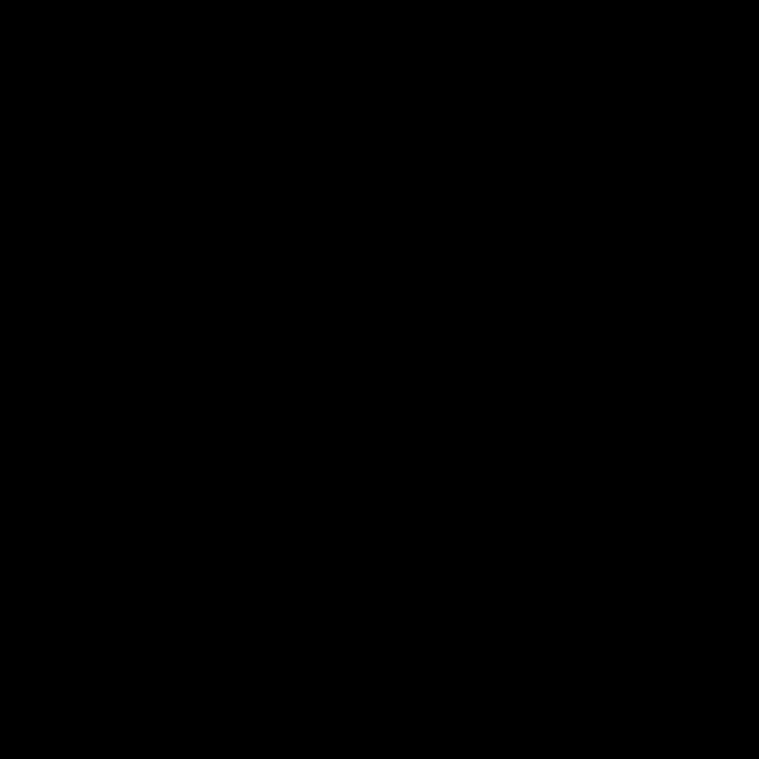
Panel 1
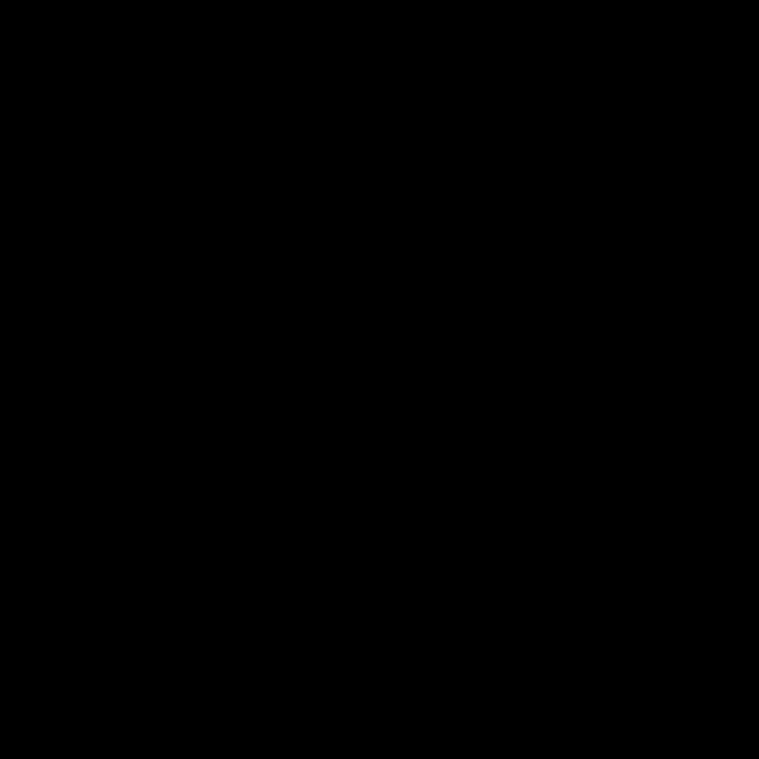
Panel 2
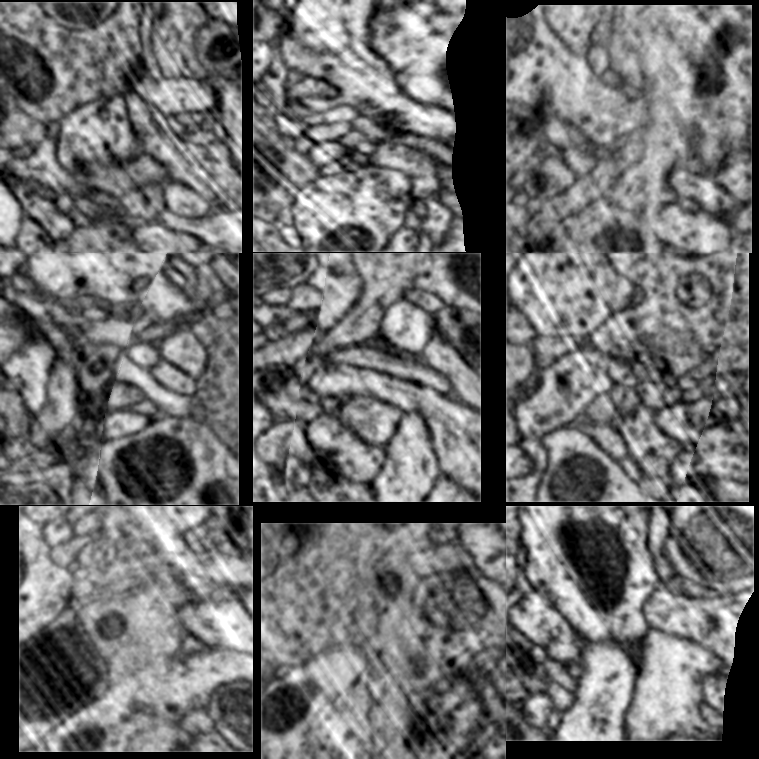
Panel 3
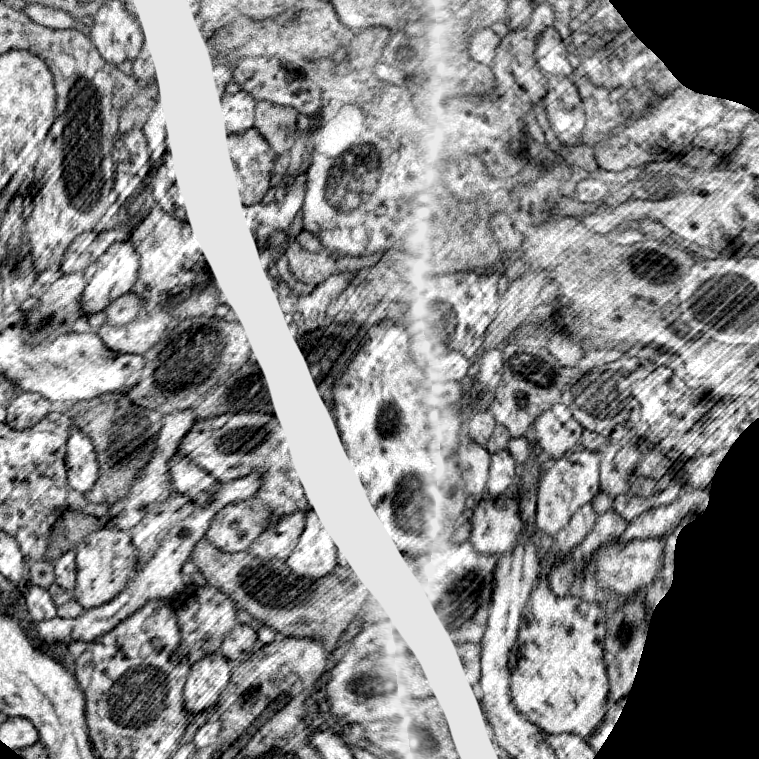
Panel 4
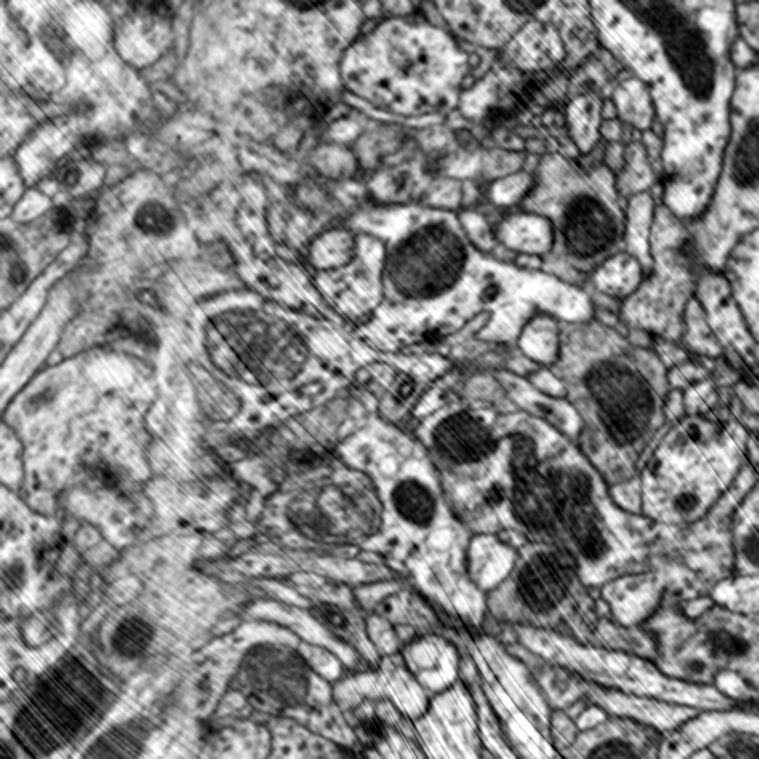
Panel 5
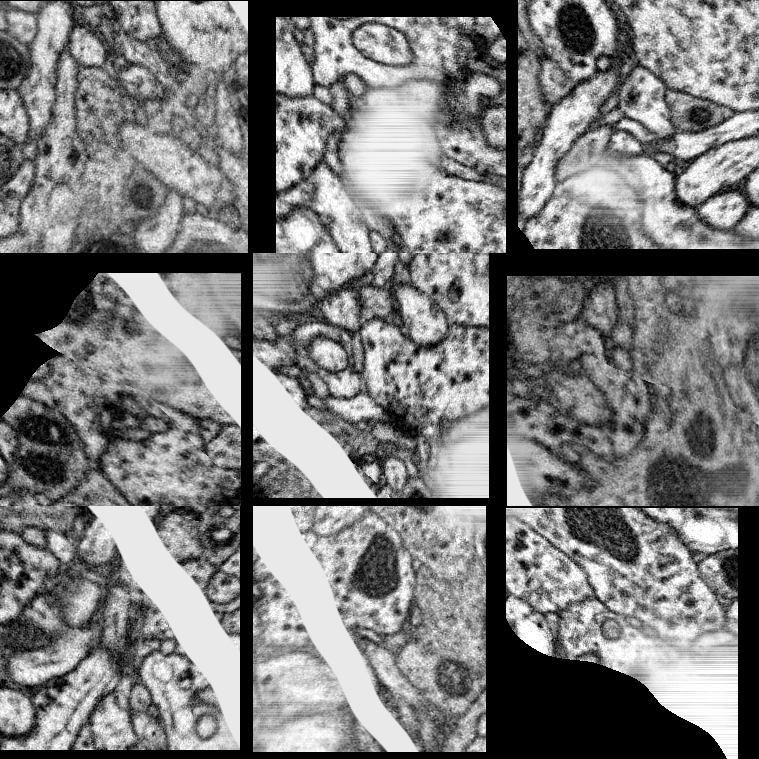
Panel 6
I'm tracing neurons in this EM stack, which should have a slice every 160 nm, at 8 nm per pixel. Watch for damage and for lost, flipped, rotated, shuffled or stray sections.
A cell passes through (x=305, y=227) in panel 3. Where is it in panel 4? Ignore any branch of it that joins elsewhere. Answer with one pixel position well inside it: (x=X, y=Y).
(x=106, y=571)

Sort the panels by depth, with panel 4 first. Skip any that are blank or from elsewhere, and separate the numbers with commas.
4, 5, 3, 6

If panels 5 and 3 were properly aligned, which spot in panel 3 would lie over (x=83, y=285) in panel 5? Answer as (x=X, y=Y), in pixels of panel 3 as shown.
(x=313, y=583)

